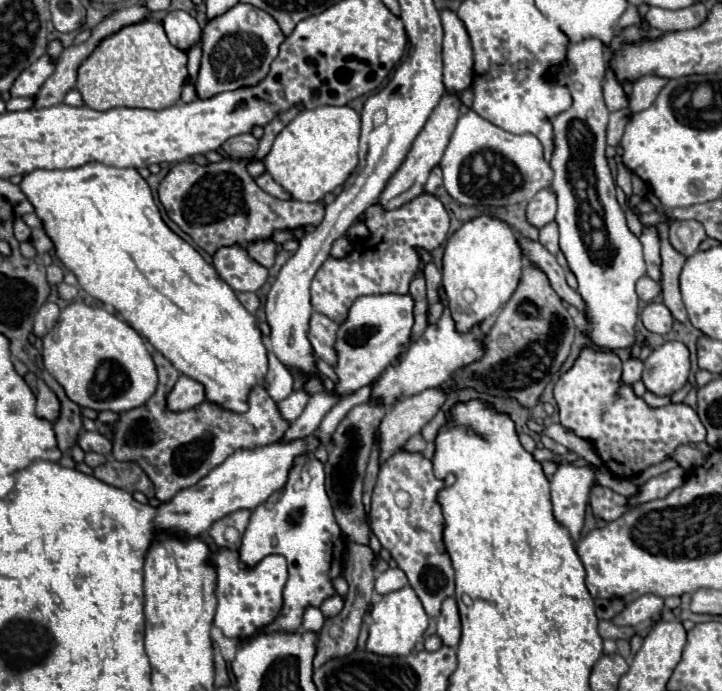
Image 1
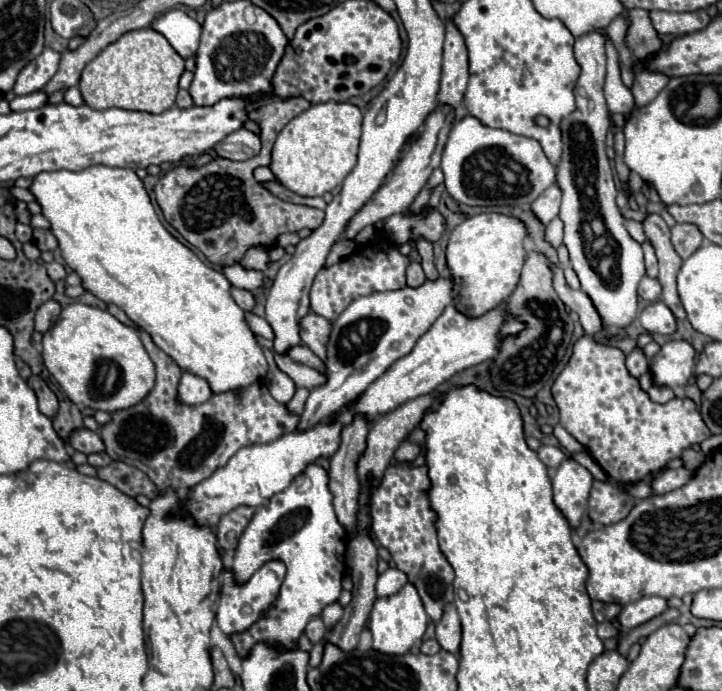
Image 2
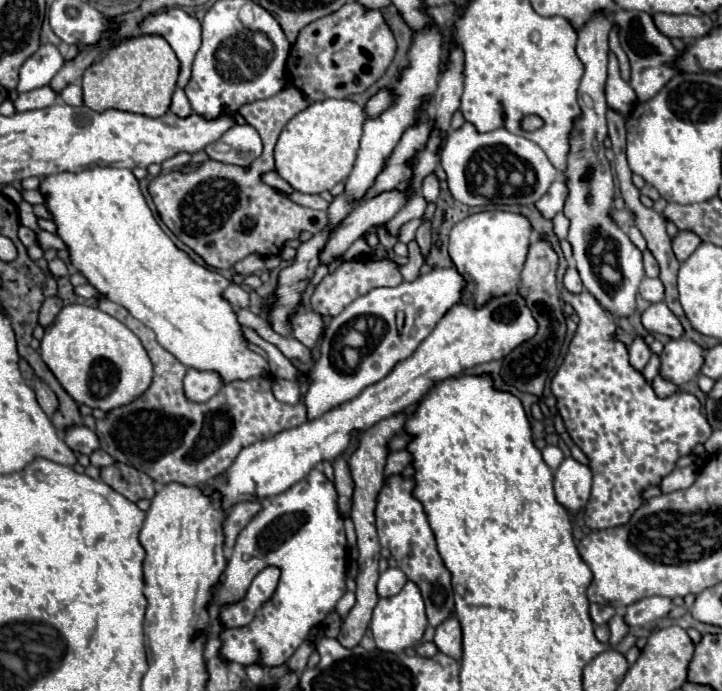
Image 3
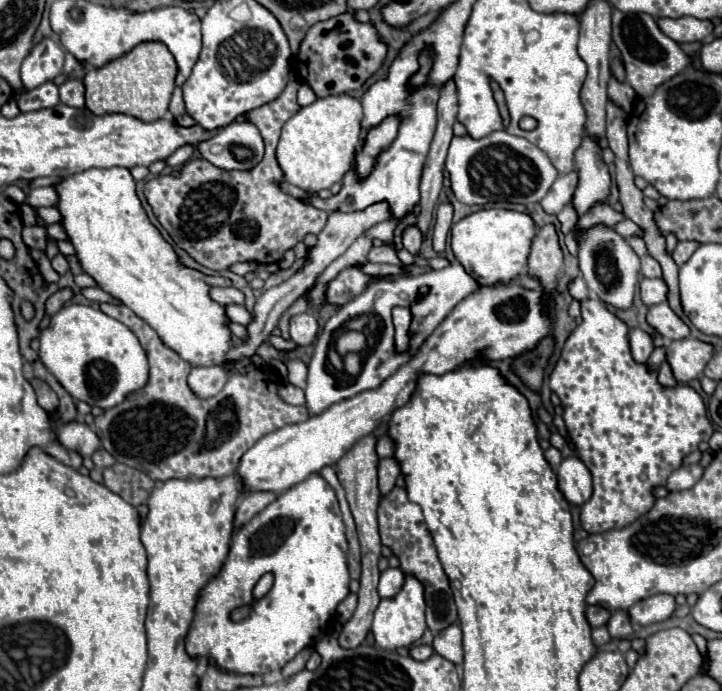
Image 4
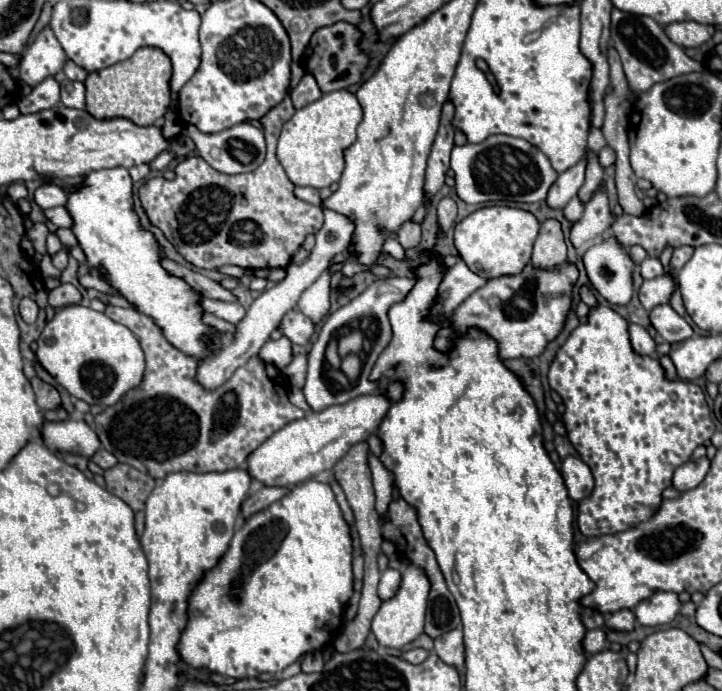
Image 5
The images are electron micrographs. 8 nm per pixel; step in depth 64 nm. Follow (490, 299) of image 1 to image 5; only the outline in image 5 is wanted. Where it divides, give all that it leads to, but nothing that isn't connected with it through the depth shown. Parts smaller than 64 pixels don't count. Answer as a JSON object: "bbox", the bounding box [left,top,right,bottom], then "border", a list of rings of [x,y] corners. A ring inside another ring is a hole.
{"bbox":[454,206,540,278],"border":[[[486,206],[456,224],[454,244],[470,270],[484,278],[496,278],[524,270],[524,266],[530,262],[538,230],[540,222],[532,212],[510,206]]]}

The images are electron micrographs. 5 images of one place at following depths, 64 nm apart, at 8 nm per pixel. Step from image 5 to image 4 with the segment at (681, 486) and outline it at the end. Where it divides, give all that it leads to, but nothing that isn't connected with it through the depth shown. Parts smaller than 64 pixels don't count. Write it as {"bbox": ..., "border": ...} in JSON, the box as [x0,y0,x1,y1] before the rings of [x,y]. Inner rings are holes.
{"bbox":[666,464,704,492],"border":[[[702,464],[680,466],[676,472],[670,474],[666,488],[668,488],[670,492],[676,492],[676,490],[688,490],[688,488],[692,488],[692,486],[700,480],[702,474],[704,474]]]}

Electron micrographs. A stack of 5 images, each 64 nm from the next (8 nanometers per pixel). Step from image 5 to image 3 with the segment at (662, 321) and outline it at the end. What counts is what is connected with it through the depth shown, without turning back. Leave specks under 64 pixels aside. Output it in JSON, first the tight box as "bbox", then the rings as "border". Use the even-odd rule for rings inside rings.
{"bbox":[642,302,684,338],"border":[[[664,302],[650,304],[642,314],[642,324],[646,330],[664,334],[668,338],[682,338],[684,336],[684,328],[682,328],[680,320],[670,312],[670,308]]]}

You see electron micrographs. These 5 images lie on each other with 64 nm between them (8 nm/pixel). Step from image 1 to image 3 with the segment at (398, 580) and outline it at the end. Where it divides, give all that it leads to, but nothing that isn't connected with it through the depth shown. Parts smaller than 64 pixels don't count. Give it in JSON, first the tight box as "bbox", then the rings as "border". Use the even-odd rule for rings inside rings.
{"bbox":[378,568,406,598],"border":[[[388,568],[384,574],[380,574],[378,580],[378,596],[388,598],[394,596],[396,592],[402,590],[402,586],[406,584],[406,574],[400,568]]]}

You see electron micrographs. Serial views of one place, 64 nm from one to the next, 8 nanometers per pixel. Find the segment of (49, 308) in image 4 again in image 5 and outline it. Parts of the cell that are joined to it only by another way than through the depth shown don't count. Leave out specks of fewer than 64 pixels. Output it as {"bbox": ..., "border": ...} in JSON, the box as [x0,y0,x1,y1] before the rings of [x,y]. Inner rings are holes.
{"bbox":[48,284,82,308],"border":[[[60,284],[58,288],[50,290],[50,296],[48,296],[48,304],[52,308],[62,308],[68,304],[80,304],[80,300],[82,300],[82,294],[72,284]]]}

